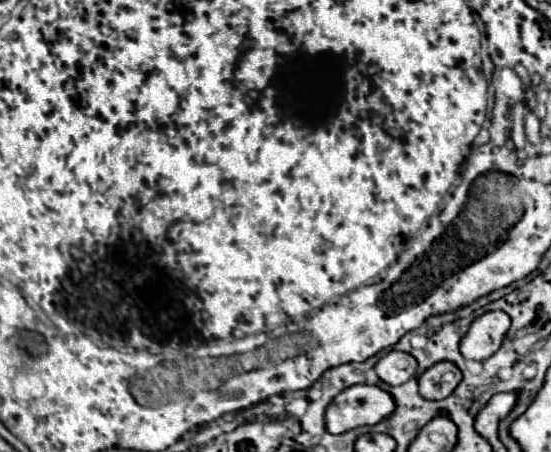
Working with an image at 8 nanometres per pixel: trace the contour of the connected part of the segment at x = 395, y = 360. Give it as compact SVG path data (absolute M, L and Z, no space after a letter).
M390 351L386 357L378 361L374 371L388 385L402 385L414 377L418 361L404 351Z

